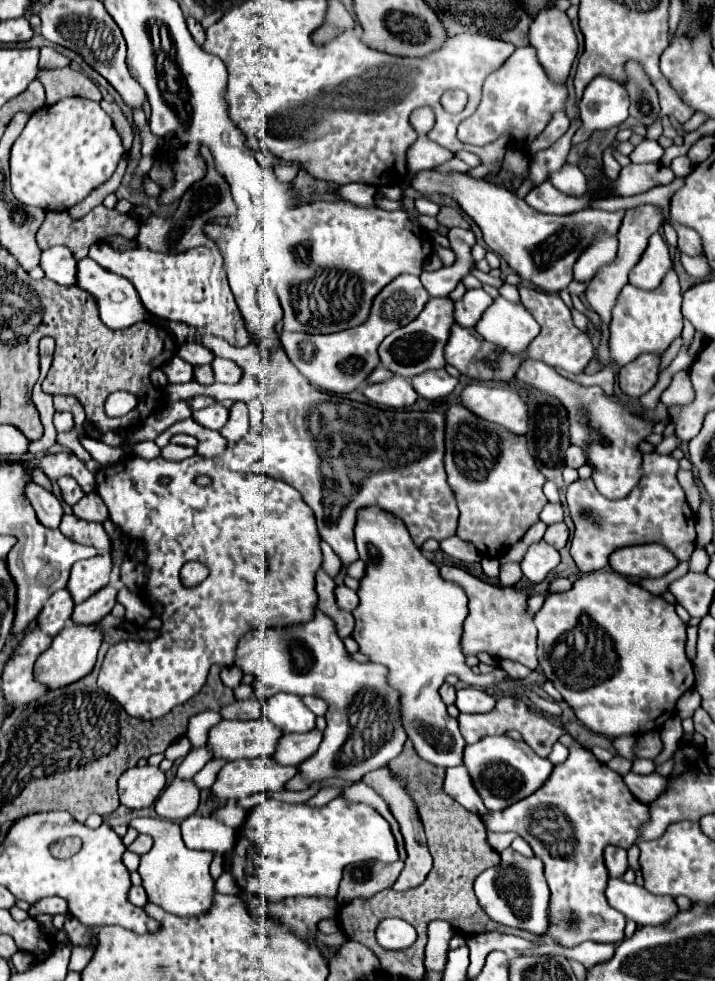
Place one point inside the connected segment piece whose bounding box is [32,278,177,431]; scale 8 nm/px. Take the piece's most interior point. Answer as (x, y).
(91, 361)

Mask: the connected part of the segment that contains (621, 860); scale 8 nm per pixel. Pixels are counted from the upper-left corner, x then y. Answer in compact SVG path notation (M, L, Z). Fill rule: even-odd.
M608 845L608 847L604 849L604 861L606 861L606 867L608 867L610 877L622 877L624 871L628 869L626 849L622 849L622 847Z

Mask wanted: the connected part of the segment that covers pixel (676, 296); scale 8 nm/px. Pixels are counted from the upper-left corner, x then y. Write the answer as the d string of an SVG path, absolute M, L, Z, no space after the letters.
M670 271L662 285L654 291L643 290L633 285L626 285L620 293L620 299L612 311L612 321L610 321L610 361L618 367L624 367L632 363L636 357L644 353L654 353L662 355L676 337L682 333L682 291L678 285L678 277L674 271Z

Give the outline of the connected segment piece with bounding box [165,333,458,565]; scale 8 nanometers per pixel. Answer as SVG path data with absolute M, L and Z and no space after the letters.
M200 333L198 343L216 357L238 363L244 377L235 385L218 382L202 385L196 380L170 384L165 389L168 401L206 395L216 401L230 399L246 403L246 396L261 396L264 401L262 427L250 429L234 448L228 447L224 467L242 475L268 475L298 489L316 515L320 537L336 551L344 565L358 559L354 523L356 511L366 505L378 505L398 515L418 547L422 547L426 539L442 541L456 533L458 507L442 463L444 415L434 411L394 413L392 409L378 409L338 395L320 393L298 373L282 349L268 357L256 343L240 349L208 333Z

